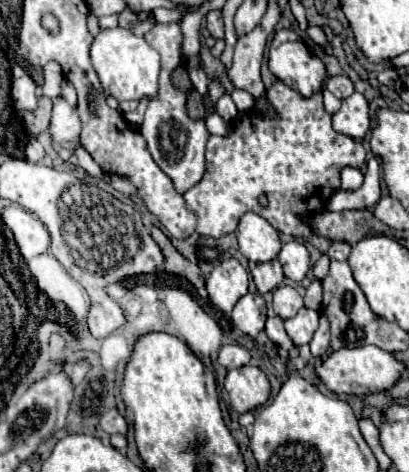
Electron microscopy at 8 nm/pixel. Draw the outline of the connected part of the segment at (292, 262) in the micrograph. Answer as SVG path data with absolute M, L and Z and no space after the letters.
M300 241L284 243L278 259L284 267L284 275L292 281L302 281L310 271L310 253Z

